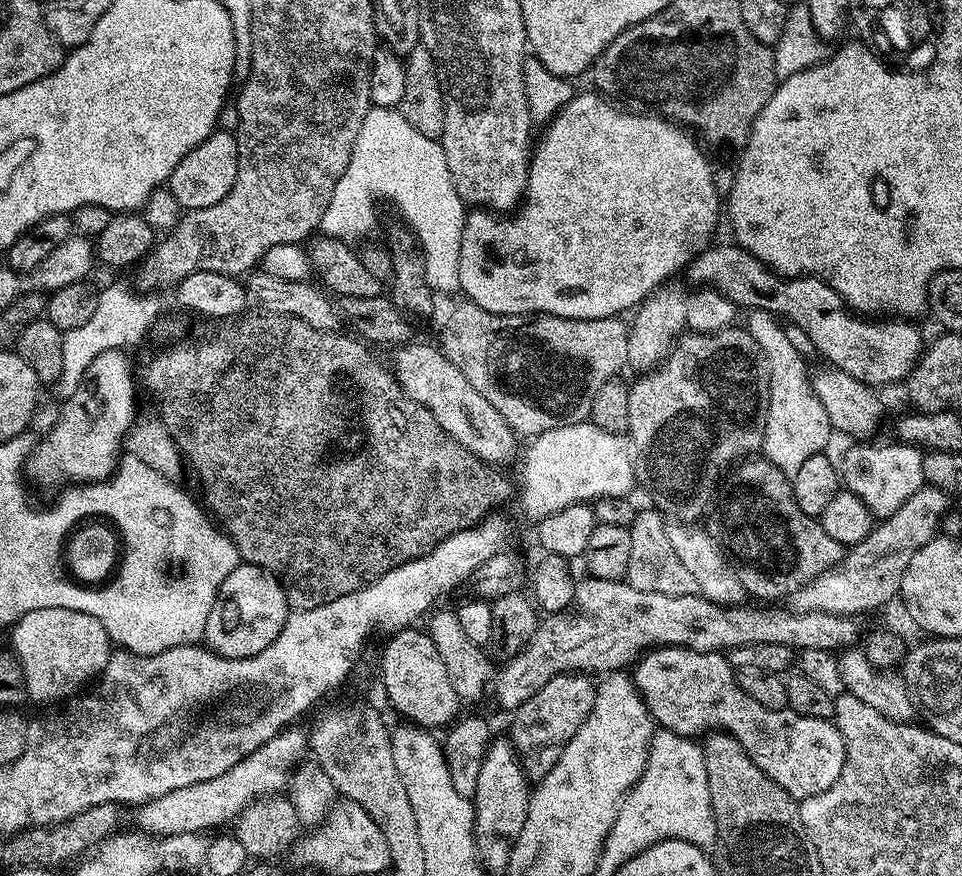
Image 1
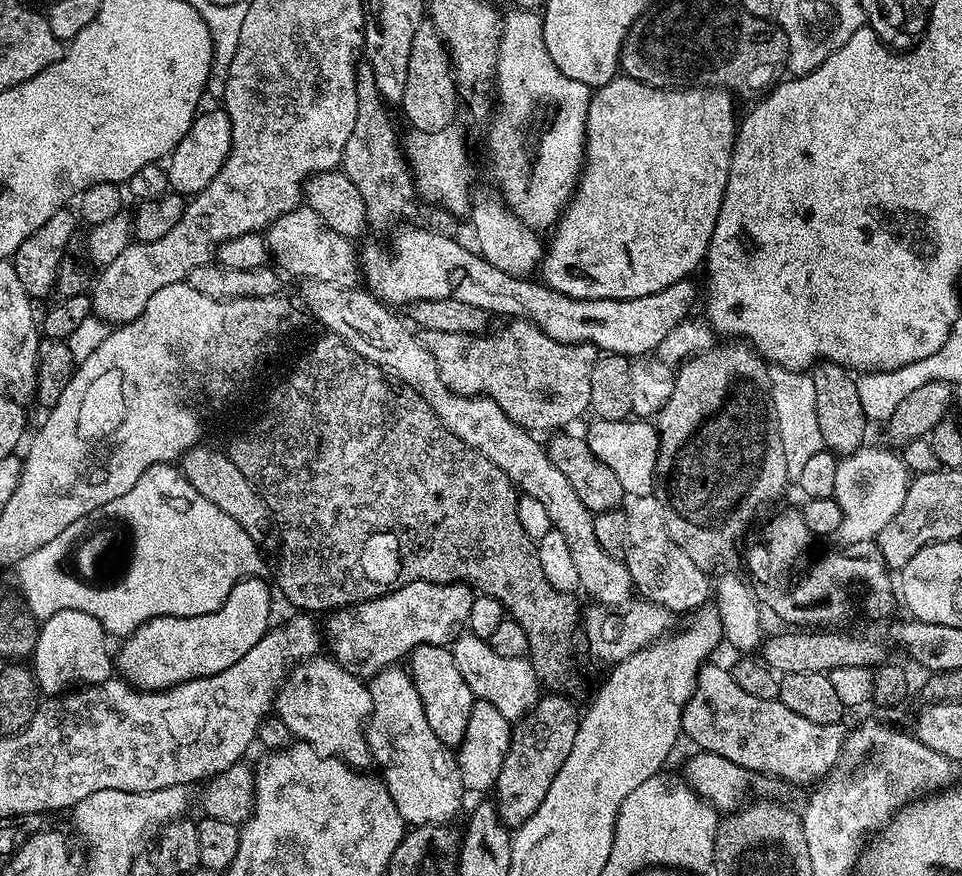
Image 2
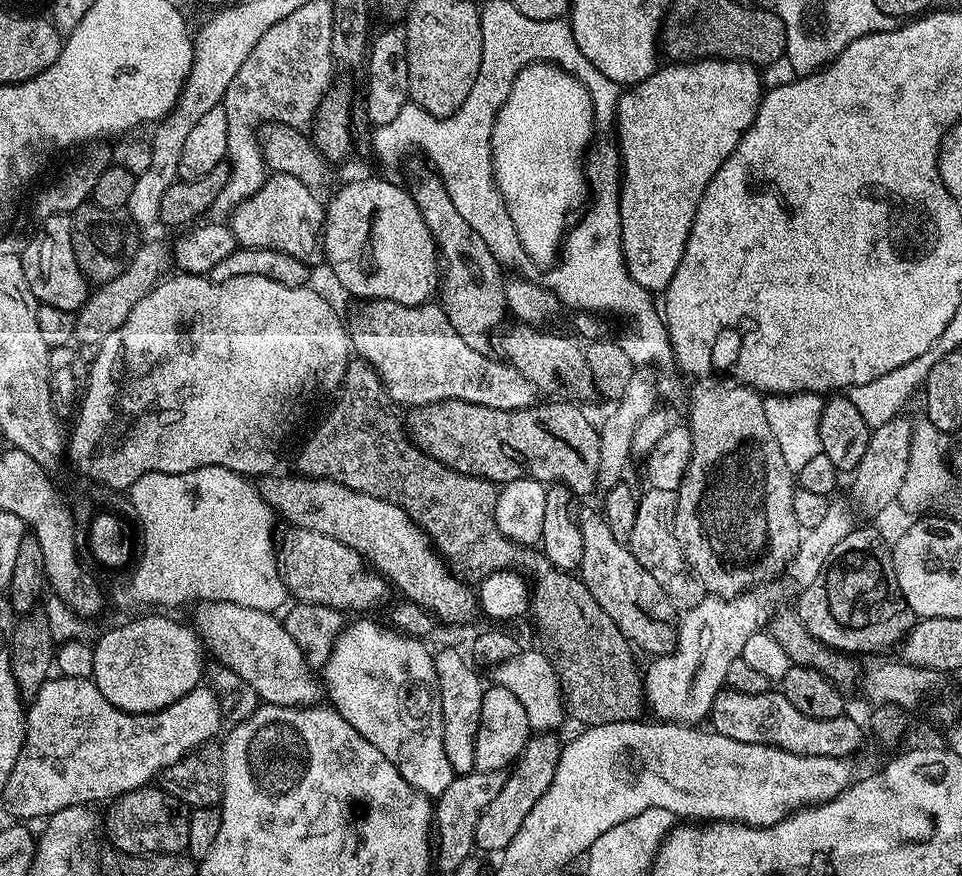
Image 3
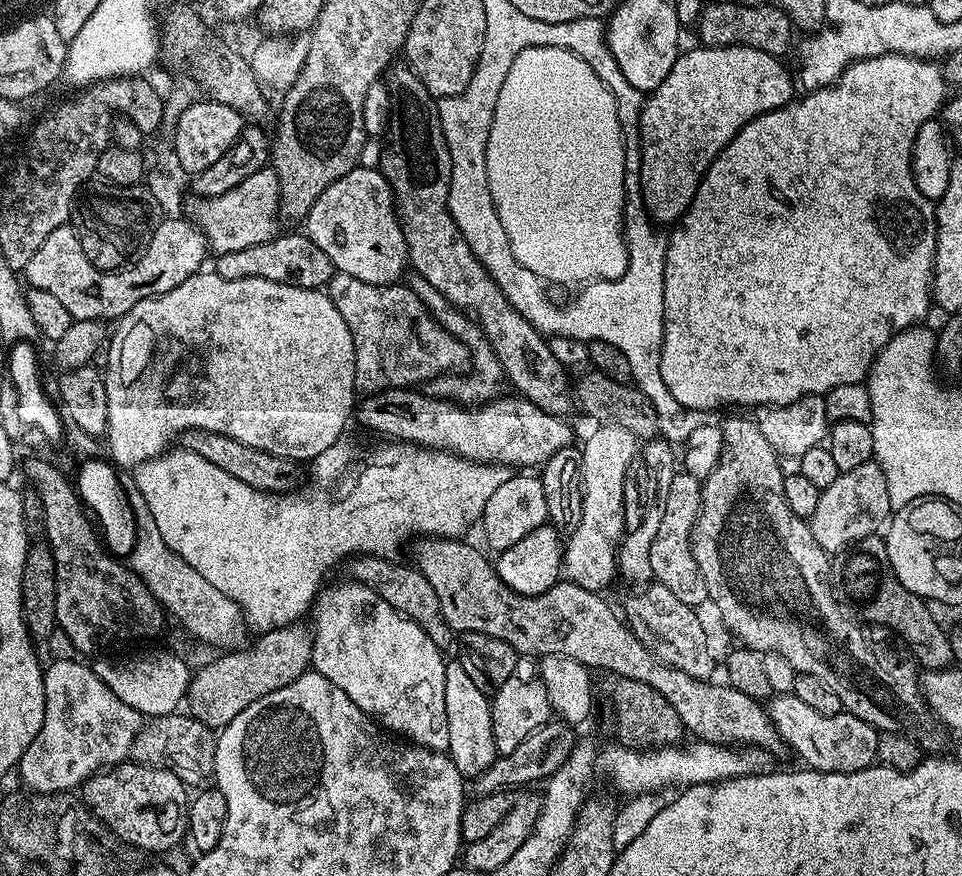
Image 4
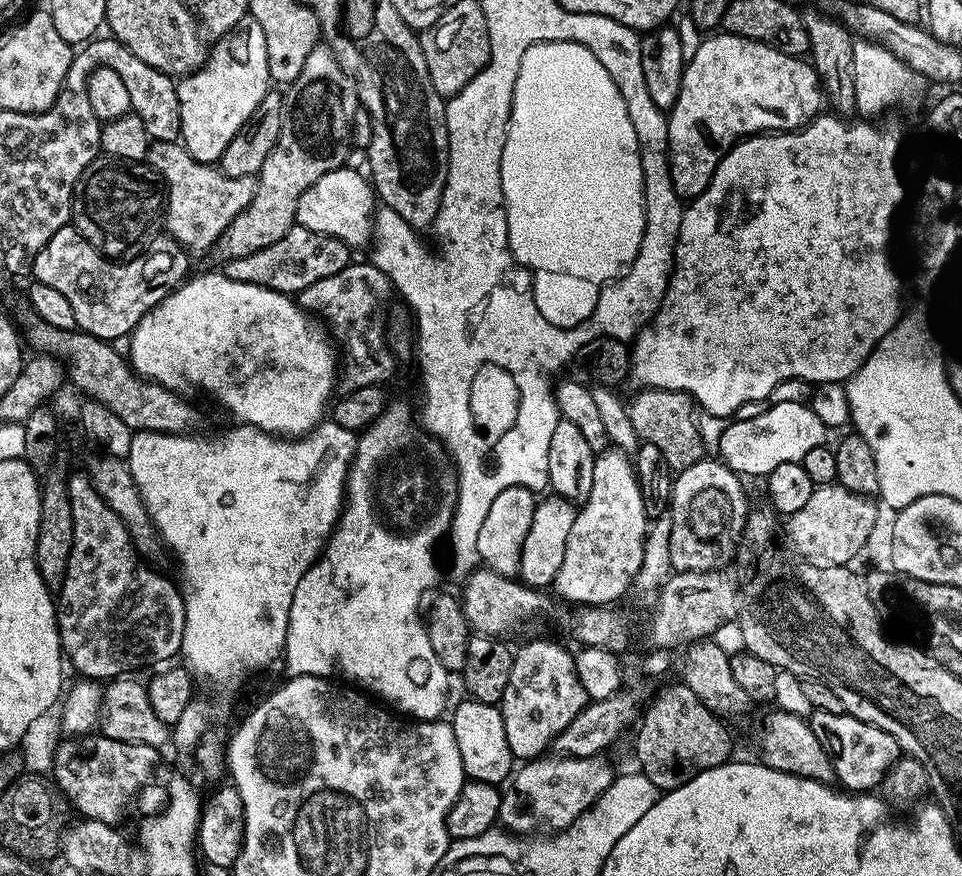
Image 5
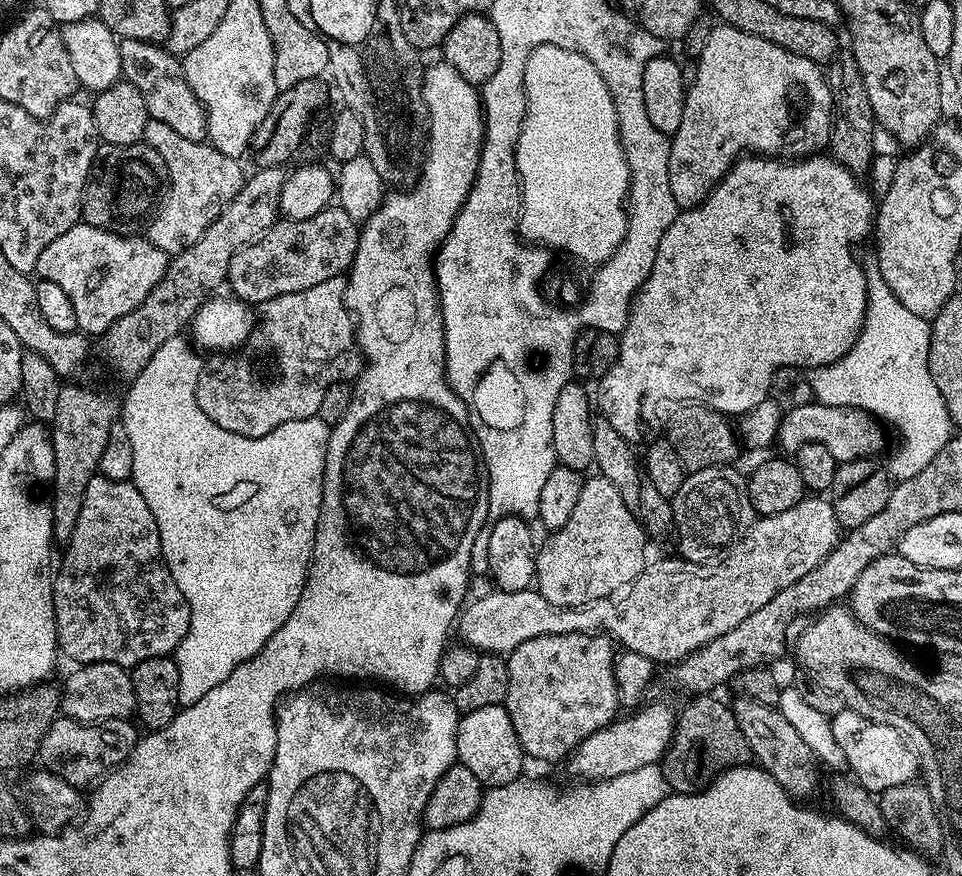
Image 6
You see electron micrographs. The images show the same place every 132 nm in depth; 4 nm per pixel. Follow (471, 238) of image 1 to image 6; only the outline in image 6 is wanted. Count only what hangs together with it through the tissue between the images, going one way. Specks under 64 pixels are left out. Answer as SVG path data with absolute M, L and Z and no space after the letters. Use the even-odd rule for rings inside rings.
M726 23L713 27L706 38L706 46L702 54L695 61L697 77L687 85L684 93L684 109L682 110L682 126L671 136L670 146L670 190L674 193L674 202L677 209L697 208L712 192L712 188L720 179L732 169L737 159L745 153L759 154L769 158L803 158L823 153L832 143L832 121L834 109L832 106L832 91L828 85L827 75L822 71L821 65L814 63L810 58L802 58L782 46L774 46L774 42L766 42L766 38L758 38L749 32L731 28Z

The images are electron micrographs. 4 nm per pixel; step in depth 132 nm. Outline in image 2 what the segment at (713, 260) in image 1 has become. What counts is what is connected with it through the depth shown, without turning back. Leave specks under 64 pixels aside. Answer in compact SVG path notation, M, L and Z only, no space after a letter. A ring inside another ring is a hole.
M404 226L399 229L400 233L392 240L392 249L383 248L380 244L368 244L358 252L358 268L362 273L363 283L366 285L367 291L371 292L378 300L383 300L389 306L405 306L414 302L422 302L424 299L457 299L460 302L466 302L467 305L480 307L487 314L493 317L504 316L503 318L515 318L517 320L528 320L534 326L538 326L538 330L542 330L550 338L554 338L563 344L592 344L604 354L613 356L627 356L629 358L644 358L649 354L655 353L656 348L662 342L662 338L666 338L666 334L670 334L670 330L674 330L674 326L678 326L683 320L689 319L692 303L697 303L698 288L692 285L691 279L679 280L674 282L674 286L666 286L666 290L658 290L658 294L646 294L646 298L630 298L629 300L579 300L578 298L570 298L564 294L558 294L542 282L535 282L530 278L521 278L518 276L508 276L502 270L498 270L498 266L490 266L490 262L486 262L484 257L477 254L471 247L463 248L456 240L451 240L448 236L443 236L440 232L431 232L428 228L410 228L414 226Z

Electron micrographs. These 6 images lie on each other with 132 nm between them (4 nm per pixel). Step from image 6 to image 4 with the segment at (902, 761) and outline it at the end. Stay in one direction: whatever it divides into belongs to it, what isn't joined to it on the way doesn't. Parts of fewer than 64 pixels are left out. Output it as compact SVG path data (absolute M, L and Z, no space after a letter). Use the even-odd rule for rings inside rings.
M791 694L773 695L766 707L780 739L808 763L805 765L809 769L818 772L857 772L877 763L881 733L874 726L862 722L862 718L845 711L829 716L818 714L818 710L806 706L806 702Z

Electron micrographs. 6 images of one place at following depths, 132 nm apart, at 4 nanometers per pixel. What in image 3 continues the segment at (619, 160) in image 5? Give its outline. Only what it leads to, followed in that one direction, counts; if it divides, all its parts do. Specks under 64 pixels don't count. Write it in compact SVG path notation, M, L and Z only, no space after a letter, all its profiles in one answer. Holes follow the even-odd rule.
M531 64L523 68L518 78L512 80L510 94L498 110L492 131L492 169L496 185L504 199L506 210L522 238L522 246L528 265L523 277L545 287L548 276L568 260L568 240L572 231L580 228L596 204L596 184L592 184L592 172L588 172L588 160L592 160L592 148L617 148L615 119L608 116L608 140L600 136L600 113L593 114L593 102L589 92L576 76L562 71L555 64Z

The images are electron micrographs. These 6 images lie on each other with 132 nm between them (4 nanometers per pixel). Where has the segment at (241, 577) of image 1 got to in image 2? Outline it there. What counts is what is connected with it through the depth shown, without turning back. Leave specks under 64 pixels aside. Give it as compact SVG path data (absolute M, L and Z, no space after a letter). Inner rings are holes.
M249 576L236 583L234 590L210 614L197 616L159 616L150 618L145 624L140 624L129 636L123 637L120 649L114 652L114 668L123 679L133 688L141 692L161 692L179 684L185 684L198 678L206 678L234 666L267 634L272 620L272 592L273 589L260 576Z

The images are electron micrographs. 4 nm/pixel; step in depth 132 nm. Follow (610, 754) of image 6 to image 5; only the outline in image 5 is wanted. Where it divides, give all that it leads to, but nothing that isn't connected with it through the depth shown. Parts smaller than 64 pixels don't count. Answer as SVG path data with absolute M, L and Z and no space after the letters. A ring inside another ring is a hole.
M557 755L552 758L556 760L548 759L537 758L521 763L515 769L510 783L503 789L500 798L499 823L507 831L513 834L536 834L541 830L547 830L549 833L561 832L562 829L569 828L612 785L614 771L612 772L611 766L604 761L603 755L584 758Z

